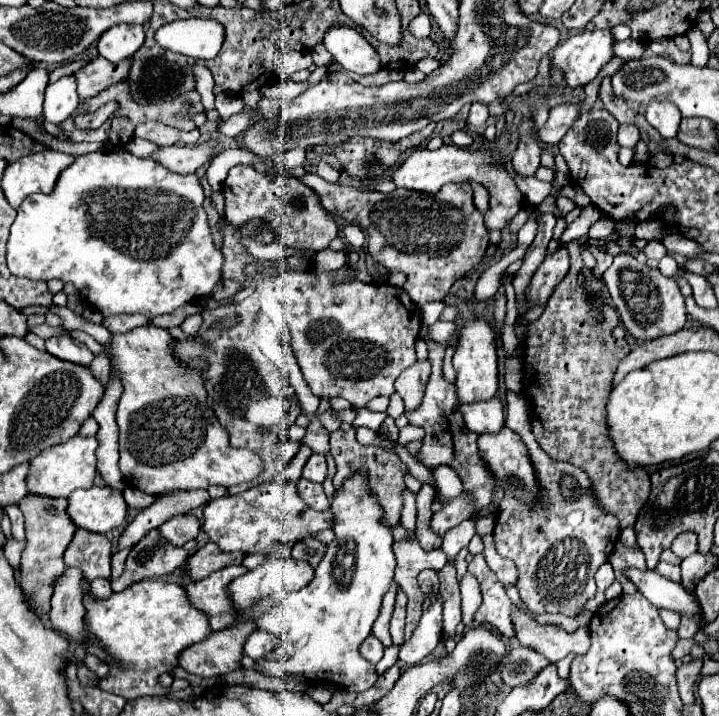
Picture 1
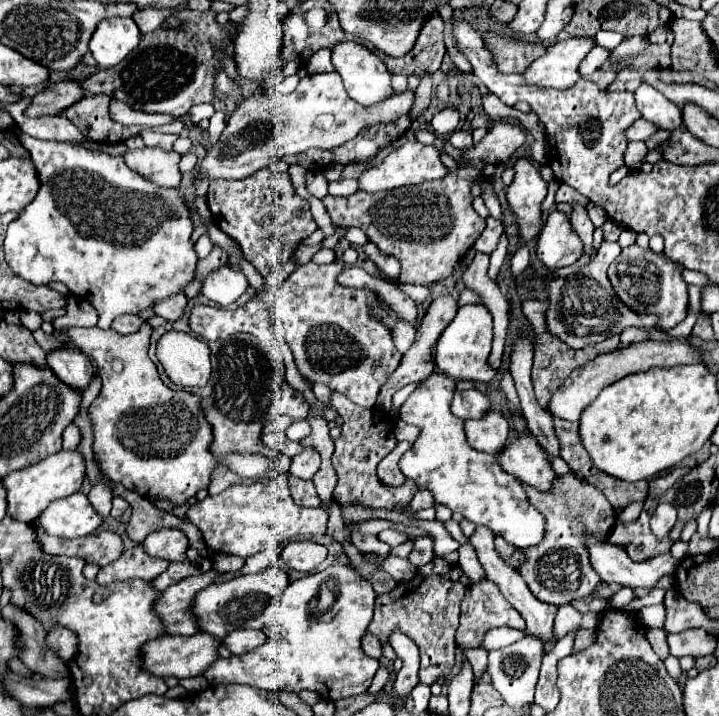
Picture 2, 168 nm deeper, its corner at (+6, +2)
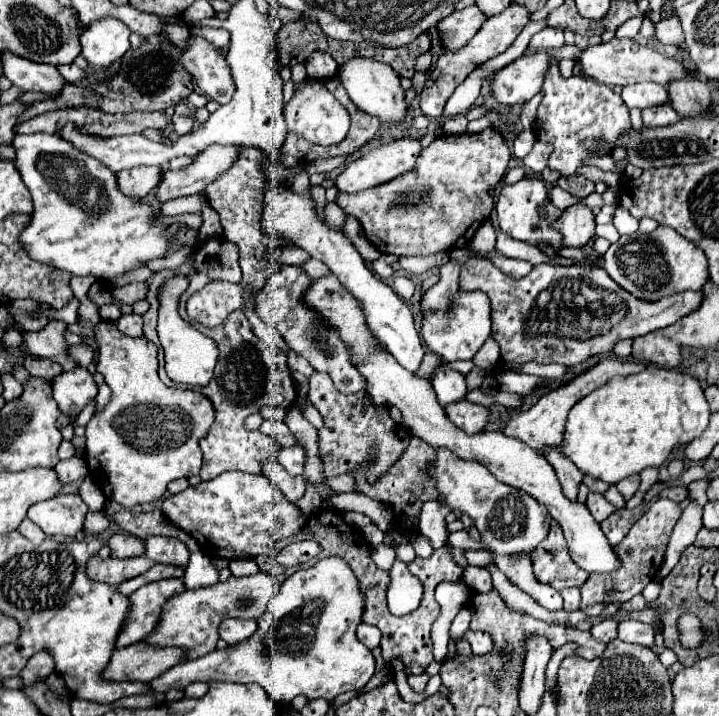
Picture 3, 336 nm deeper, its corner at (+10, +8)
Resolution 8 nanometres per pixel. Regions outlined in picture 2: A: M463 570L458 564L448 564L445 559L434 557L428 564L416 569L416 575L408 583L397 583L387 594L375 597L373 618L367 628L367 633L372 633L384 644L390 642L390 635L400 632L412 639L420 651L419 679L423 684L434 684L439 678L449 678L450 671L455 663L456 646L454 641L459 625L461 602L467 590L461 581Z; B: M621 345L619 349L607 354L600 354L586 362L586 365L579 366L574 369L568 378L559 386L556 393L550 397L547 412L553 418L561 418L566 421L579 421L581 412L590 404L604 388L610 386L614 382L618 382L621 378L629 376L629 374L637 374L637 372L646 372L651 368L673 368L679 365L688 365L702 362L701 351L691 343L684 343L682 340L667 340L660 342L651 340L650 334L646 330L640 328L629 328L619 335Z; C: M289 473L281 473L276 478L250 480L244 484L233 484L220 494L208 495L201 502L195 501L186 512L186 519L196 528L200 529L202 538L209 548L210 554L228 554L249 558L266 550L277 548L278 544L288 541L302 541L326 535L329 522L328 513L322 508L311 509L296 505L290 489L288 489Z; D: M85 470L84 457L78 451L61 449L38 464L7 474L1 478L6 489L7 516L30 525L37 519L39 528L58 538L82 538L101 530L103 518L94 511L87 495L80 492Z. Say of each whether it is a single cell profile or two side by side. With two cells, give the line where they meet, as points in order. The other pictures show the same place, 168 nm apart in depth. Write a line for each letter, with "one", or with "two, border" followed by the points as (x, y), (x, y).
A: one
B: two, border (650, 339), (635, 343), (620, 346)
C: one
D: two, border (79, 491), (74, 491), (64, 497), (54, 499), (37, 518)

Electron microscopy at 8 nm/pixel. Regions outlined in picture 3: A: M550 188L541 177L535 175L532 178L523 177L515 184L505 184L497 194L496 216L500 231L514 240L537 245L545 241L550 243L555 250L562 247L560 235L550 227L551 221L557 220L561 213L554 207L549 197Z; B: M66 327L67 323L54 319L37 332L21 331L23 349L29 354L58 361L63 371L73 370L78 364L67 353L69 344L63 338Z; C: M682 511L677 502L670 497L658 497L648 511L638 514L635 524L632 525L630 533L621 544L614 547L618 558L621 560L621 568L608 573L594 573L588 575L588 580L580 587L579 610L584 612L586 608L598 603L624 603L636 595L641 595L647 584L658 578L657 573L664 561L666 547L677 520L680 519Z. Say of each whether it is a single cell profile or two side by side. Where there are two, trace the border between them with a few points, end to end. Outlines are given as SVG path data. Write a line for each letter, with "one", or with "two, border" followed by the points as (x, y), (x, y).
A: one
B: one
C: one

